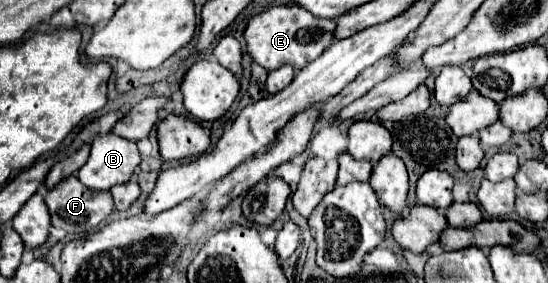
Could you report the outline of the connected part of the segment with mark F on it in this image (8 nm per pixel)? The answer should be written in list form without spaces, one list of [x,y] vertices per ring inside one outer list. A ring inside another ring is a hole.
[[[74,175],[64,179],[60,185],[56,185],[54,191],[48,191],[46,205],[52,215],[52,225],[64,229],[66,233],[74,233],[74,235],[82,235],[82,233],[92,231],[114,211],[112,195],[108,191],[92,191],[86,185],[82,185],[78,181],[78,177],[74,177]]]

